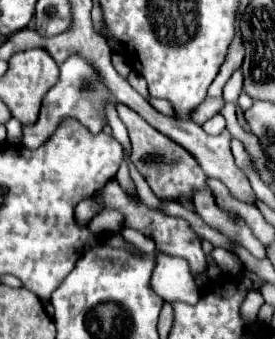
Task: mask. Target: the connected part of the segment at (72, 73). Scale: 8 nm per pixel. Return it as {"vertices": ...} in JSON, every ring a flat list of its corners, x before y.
{"vertices":[[70,56,66,62,60,64,60,80,58,84,46,94,44,102,42,102,42,110,38,116,38,122,34,126,26,126,24,128,24,138,22,144,26,148,36,150,38,146,42,146,42,142,46,142,46,138,50,138,50,134,54,134,54,130,58,130,58,126,66,120,66,118,74,118,78,122,82,122,90,134,100,134,102,126,104,126,104,100,112,98,112,94,100,84,98,74,84,62,84,58,80,56]]}

